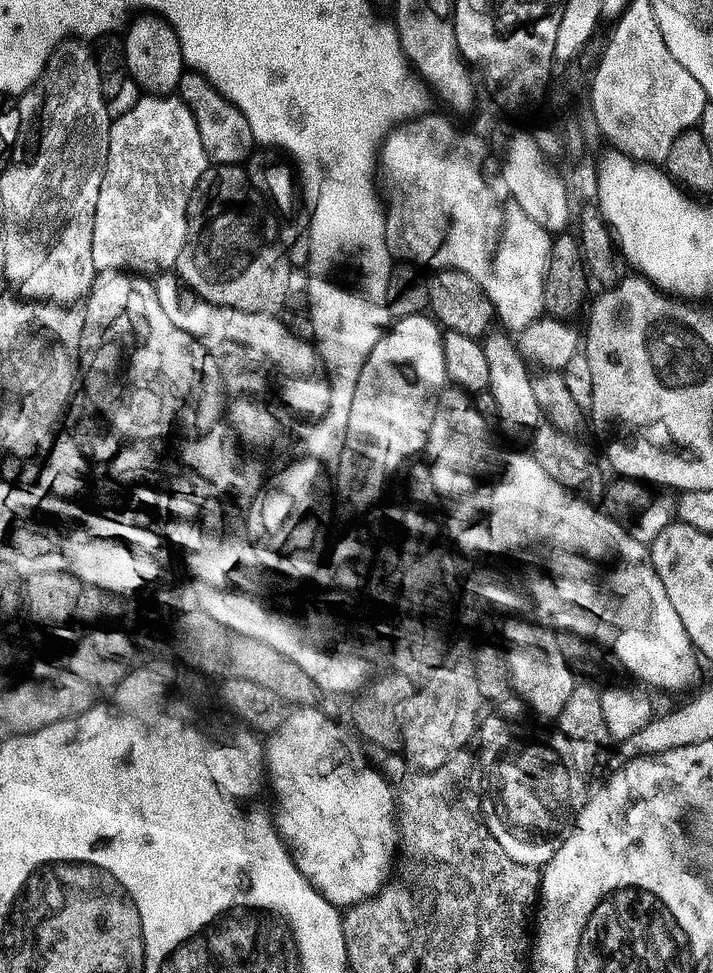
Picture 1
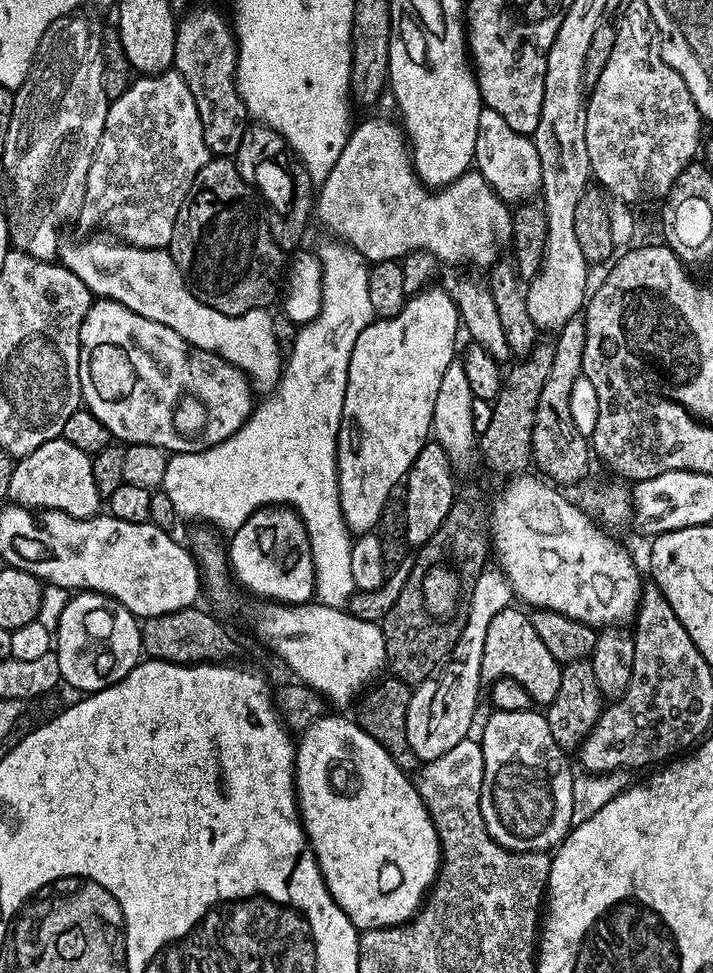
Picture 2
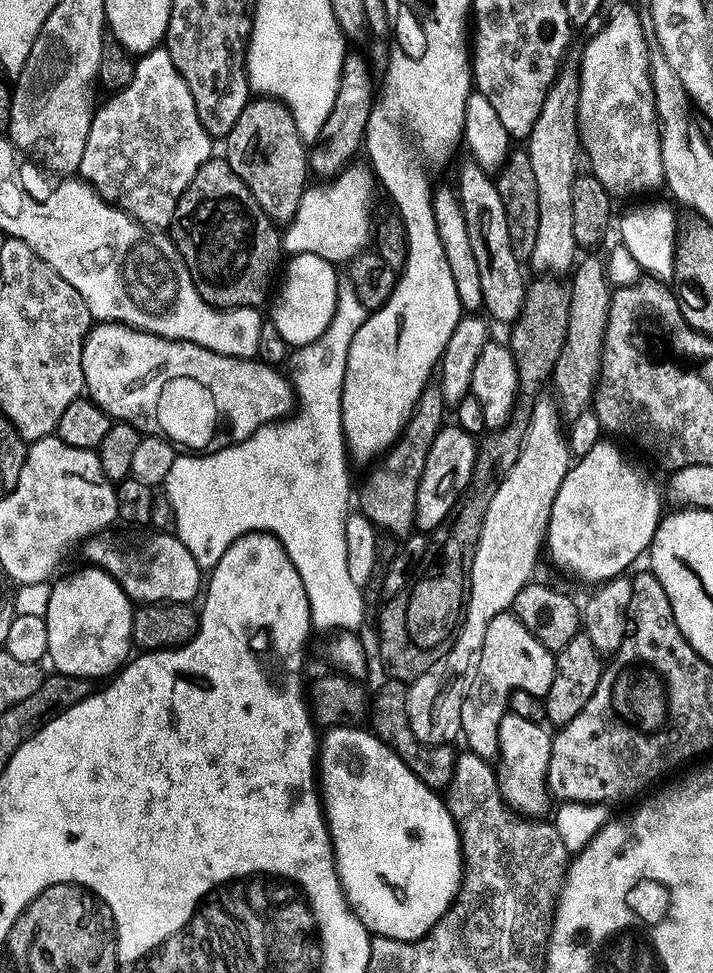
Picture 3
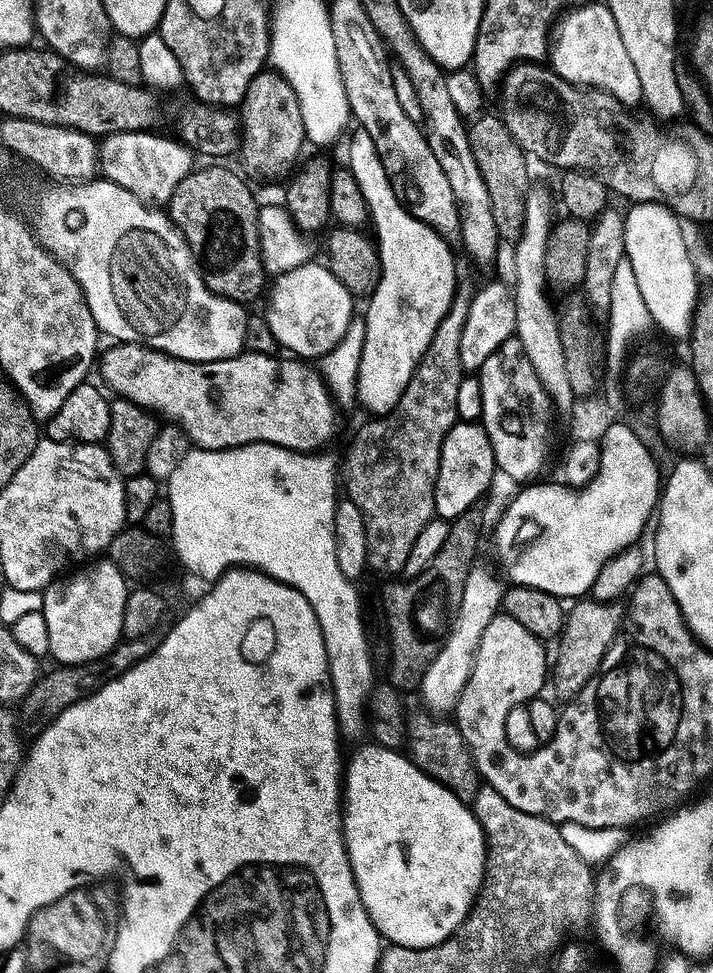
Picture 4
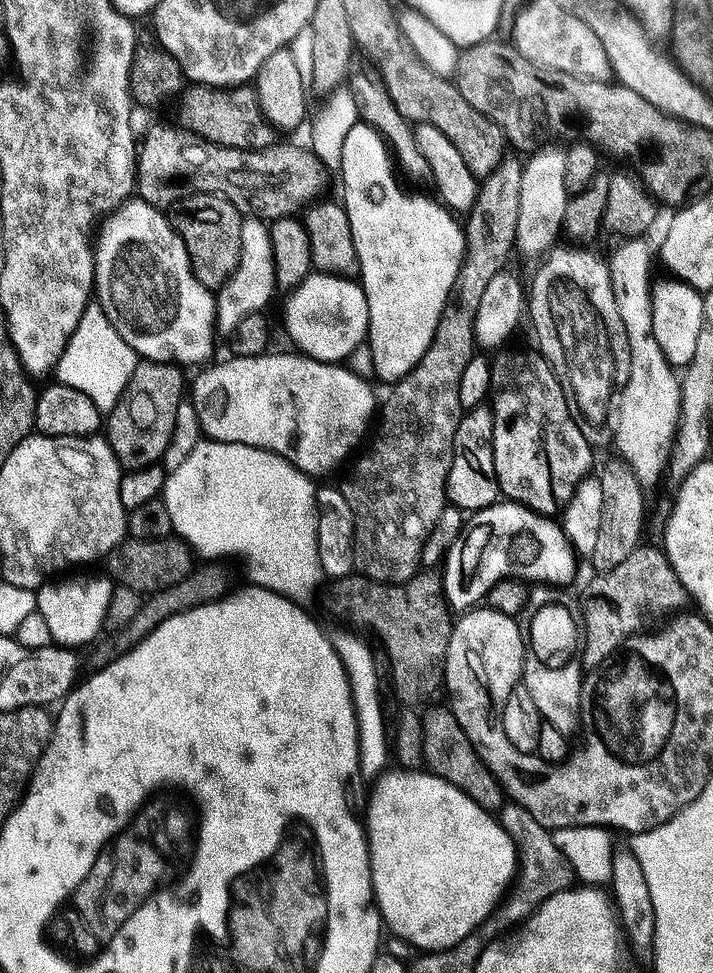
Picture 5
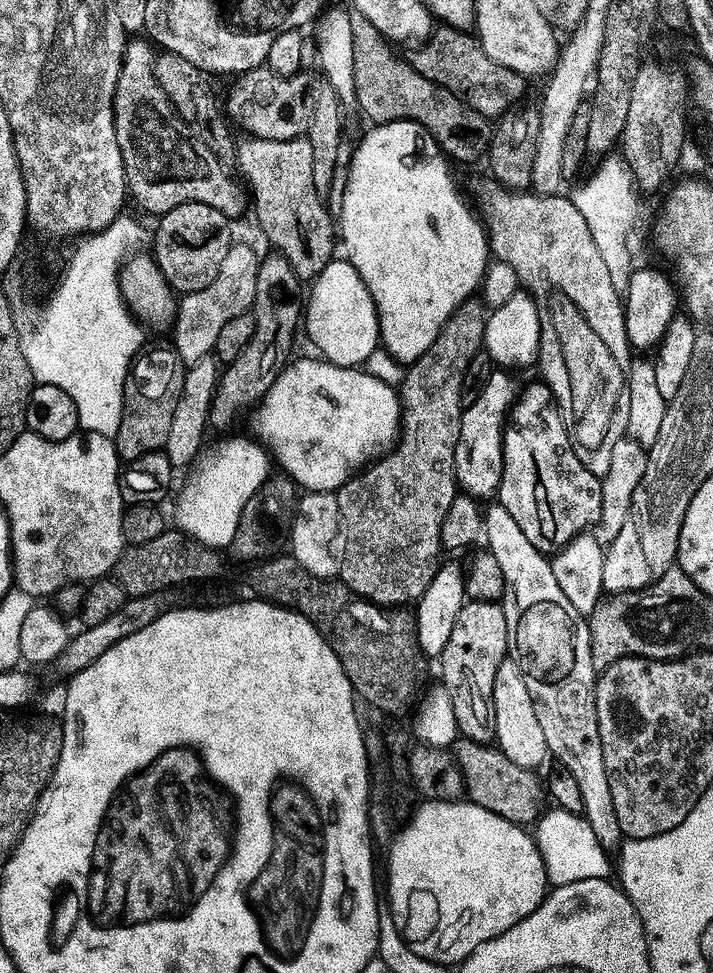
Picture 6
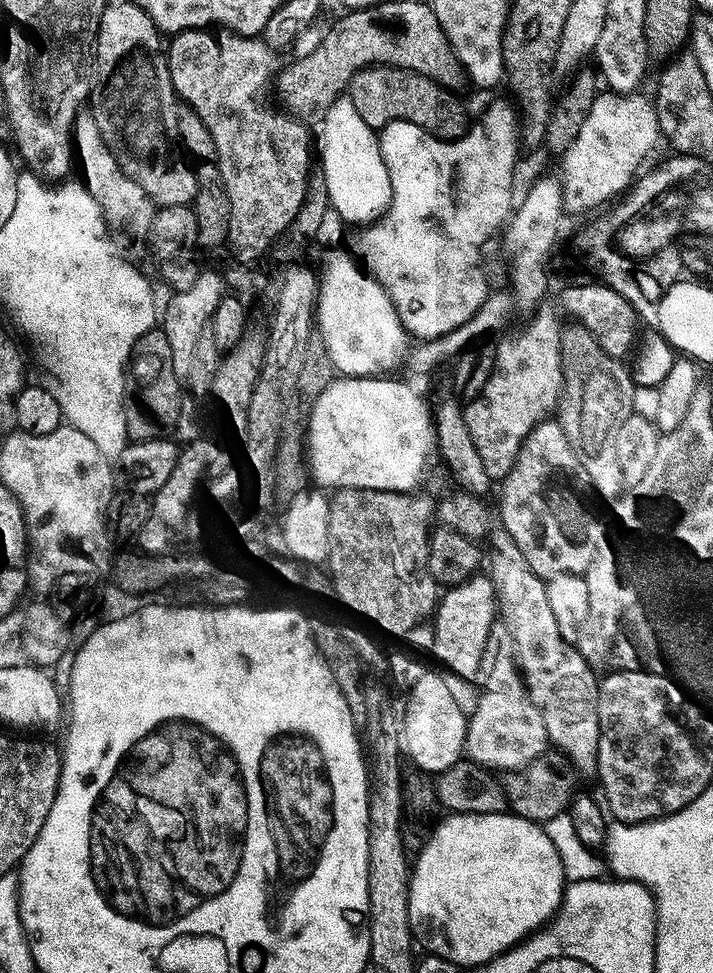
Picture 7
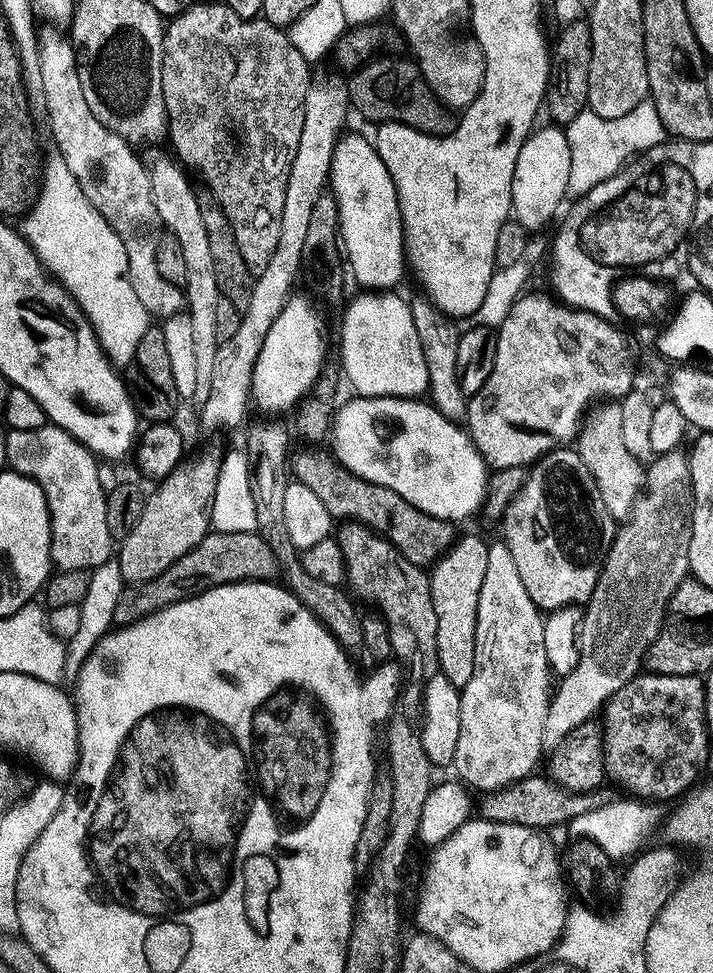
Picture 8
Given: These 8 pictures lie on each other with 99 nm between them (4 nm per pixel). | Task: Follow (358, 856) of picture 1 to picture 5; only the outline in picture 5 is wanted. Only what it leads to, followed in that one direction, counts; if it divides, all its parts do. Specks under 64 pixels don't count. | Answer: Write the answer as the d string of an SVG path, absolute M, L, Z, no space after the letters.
M393 770L385 771L379 780L375 781L372 792L372 801L368 804L368 820L366 816L366 831L368 834L368 853L372 859L372 888L376 891L376 907L380 910L383 923L387 931L393 937L399 937L412 945L413 949L424 954L434 952L447 952L450 948L457 948L462 942L473 939L476 931L497 915L502 901L509 895L514 881L518 876L518 853L516 844L510 838L510 834L500 825L499 819L493 813L487 812L482 806L478 806L462 790L450 786L442 778L427 774L422 770Z

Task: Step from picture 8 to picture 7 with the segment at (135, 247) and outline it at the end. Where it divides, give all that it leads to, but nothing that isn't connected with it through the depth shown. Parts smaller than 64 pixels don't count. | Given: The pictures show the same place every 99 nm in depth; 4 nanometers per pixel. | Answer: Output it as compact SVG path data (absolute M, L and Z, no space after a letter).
M91 114L81 115L74 129L74 148L78 153L78 164L84 167L83 181L88 192L104 211L104 216L113 229L121 228L132 236L151 237L158 215L158 205L120 168L116 155L108 148L108 143L96 125L96 117Z

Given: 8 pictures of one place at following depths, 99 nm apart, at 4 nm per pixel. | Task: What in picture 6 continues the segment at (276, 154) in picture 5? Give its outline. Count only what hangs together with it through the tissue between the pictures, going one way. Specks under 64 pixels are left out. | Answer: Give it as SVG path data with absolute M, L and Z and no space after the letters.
M144 38L133 39L124 51L124 65L116 87L116 133L126 166L131 199L133 201L136 199L137 206L142 211L149 212L153 218L170 214L170 210L178 210L180 206L187 204L205 204L226 214L229 220L239 221L239 216L247 208L249 211L249 193L244 190L240 192L241 185L237 177L235 175L232 177L233 173L224 168L222 162L203 144L199 136L186 130L184 124L177 119L176 110L170 98L167 97L155 76L157 49L147 39L144 39L145 41L140 39Z

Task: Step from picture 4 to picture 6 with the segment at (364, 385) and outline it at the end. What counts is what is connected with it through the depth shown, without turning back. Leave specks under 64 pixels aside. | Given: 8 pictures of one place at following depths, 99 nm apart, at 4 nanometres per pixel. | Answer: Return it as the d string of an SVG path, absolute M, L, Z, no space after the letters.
M390 122L389 124L378 124L364 136L364 141L356 148L352 156L352 169L348 172L348 189L344 192L344 205L338 212L338 236L342 241L342 252L346 260L357 268L362 281L369 288L373 296L374 306L377 310L377 318L380 320L380 338L382 347L397 360L398 363L411 366L434 346L438 334L446 326L446 322L455 312L460 309L466 301L473 299L481 291L484 274L490 263L490 249L488 247L488 233L482 223L481 217L474 211L473 205L464 201L456 180L452 177L453 165L449 157L440 151L440 145L426 131L421 124L414 122Z

